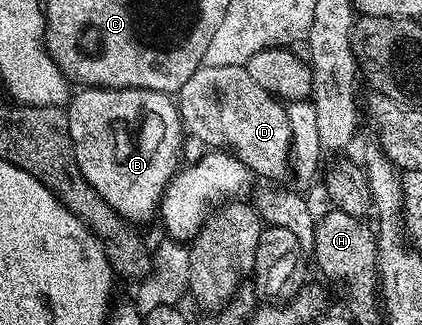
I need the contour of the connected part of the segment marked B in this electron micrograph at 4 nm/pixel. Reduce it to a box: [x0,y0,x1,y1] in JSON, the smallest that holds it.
[66,88,186,224]

